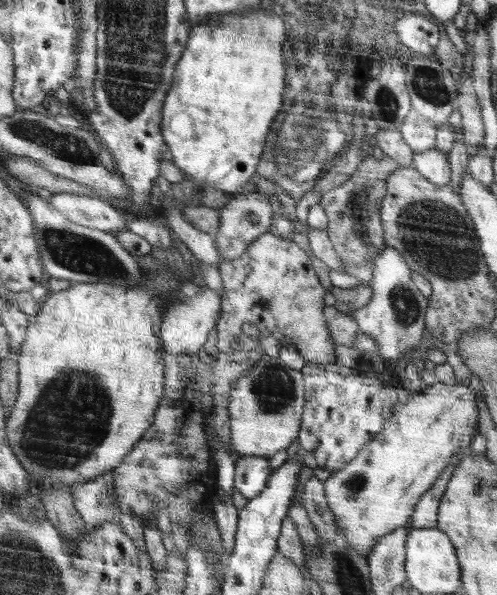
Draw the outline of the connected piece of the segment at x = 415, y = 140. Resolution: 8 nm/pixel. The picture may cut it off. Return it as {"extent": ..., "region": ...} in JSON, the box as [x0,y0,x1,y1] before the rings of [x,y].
{"extent":[399,110,437,153],"region":[[[411,110],[399,128],[405,143],[414,151],[421,153],[436,147],[437,125]]]}

